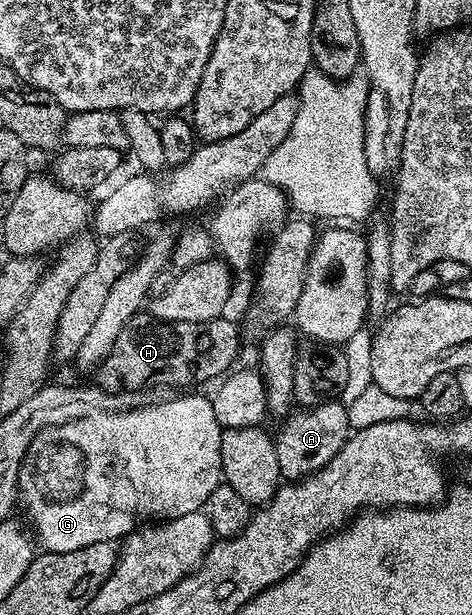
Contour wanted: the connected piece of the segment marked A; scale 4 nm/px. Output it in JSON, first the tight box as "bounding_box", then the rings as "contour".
{"bounding_box":[274,401,350,480],"contour":[[[321,401],[312,407],[293,410],[283,420],[284,428],[274,437],[281,480],[307,479],[316,471],[321,471],[330,461],[334,461],[336,454],[344,447],[350,434],[348,409],[343,402],[330,402],[332,401]]]}

